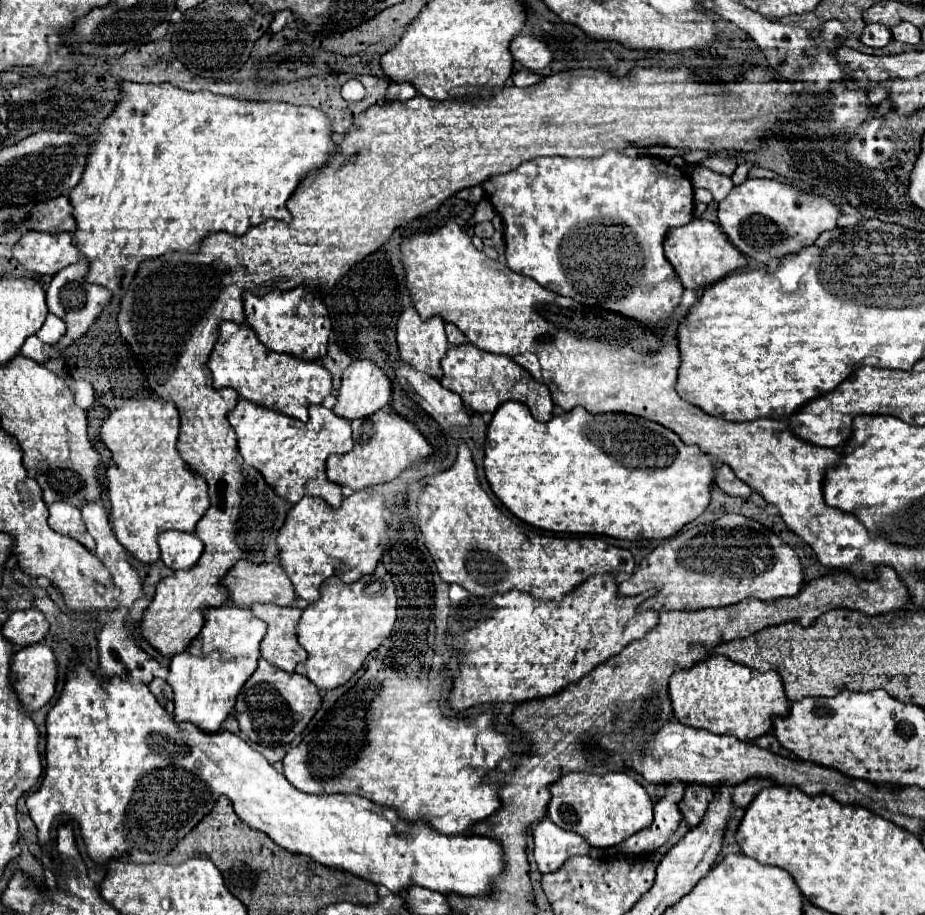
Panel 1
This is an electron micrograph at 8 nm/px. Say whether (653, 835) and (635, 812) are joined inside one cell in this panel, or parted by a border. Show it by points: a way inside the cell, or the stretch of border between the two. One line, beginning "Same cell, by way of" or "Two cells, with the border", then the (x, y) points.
Two cells, with the border (615, 849), (626, 838), (630, 838), (636, 832), (645, 830), (648, 826), (652, 825), (655, 803)

